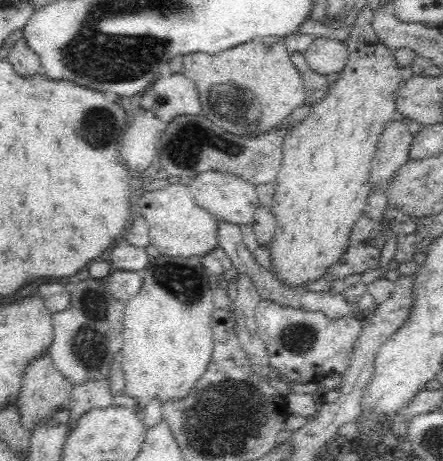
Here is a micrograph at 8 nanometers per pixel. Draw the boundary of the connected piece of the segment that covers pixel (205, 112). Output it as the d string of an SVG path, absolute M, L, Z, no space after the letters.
M284 39L272 41L251 41L224 50L221 54L193 53L184 56L184 77L198 90L202 106L201 115L216 127L240 136L258 136L272 131L283 121L286 123L296 108L303 106L306 90L303 80L290 60Z

